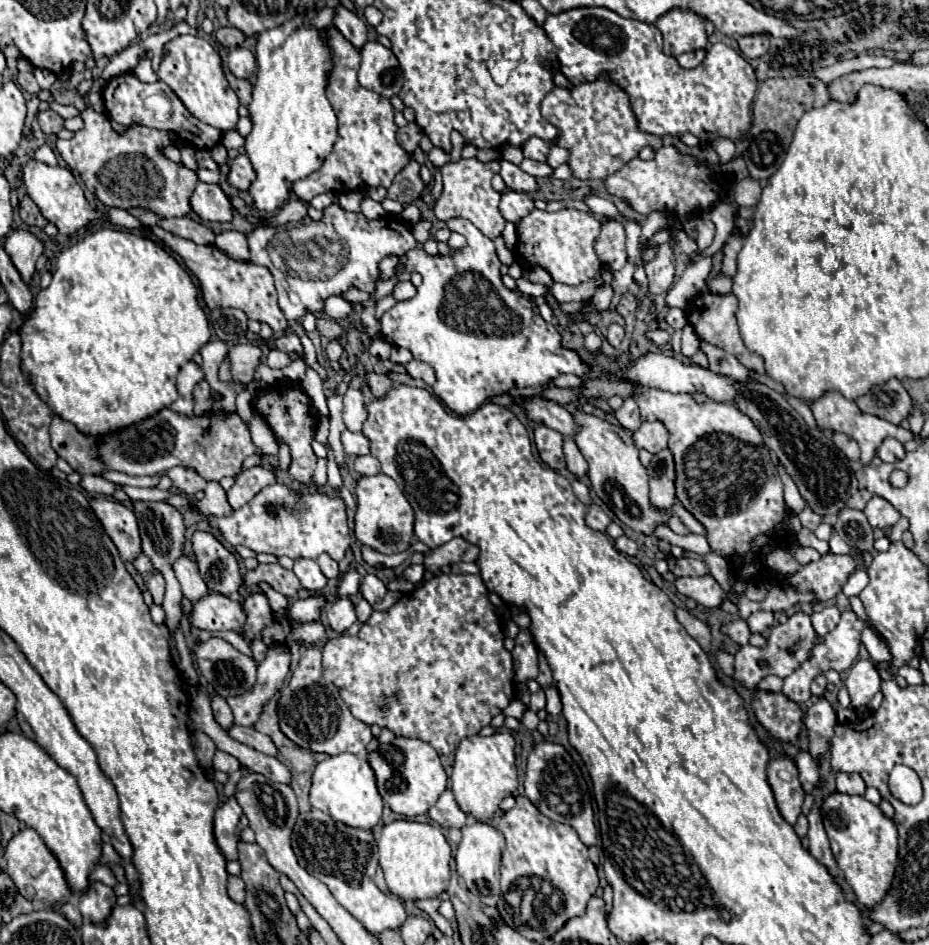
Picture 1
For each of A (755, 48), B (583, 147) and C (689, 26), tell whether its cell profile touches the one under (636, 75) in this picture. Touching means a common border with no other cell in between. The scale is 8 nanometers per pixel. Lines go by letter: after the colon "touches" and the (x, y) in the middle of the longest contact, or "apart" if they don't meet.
A: touches (742, 54)
B: touches (628, 97)
C: touches (662, 42)

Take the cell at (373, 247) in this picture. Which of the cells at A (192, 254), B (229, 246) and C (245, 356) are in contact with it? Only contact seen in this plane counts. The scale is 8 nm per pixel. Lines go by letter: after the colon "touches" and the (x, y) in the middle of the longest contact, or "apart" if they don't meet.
A: touches (274, 287)
B: touches (248, 248)
C: apart

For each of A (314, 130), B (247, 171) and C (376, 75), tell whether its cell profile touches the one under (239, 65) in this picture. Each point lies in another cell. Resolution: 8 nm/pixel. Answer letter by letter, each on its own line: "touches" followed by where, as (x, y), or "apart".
A: touches (256, 63)
B: apart
C: apart

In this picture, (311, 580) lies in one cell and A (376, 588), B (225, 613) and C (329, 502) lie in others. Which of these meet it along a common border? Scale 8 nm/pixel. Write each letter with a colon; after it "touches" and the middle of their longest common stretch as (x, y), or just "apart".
A: apart
B: apart
C: touches (305, 558)

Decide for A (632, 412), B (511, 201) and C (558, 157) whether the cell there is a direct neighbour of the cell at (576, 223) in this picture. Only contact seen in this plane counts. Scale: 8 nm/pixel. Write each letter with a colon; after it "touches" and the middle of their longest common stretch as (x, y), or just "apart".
A: apart
B: touches (525, 215)
C: apart

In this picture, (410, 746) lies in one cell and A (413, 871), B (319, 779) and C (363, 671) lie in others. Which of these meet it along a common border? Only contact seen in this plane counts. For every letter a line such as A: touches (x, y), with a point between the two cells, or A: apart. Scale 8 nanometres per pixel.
A: touches (410, 819)
B: touches (375, 779)
C: touches (422, 740)

